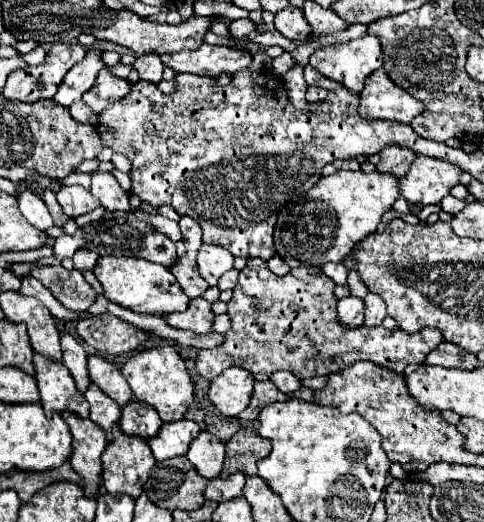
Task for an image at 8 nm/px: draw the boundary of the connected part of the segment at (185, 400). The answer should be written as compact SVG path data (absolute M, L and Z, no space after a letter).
M171 345L139 351L123 365L121 373L127 379L127 383L131 385L135 399L155 407L163 421L179 421L185 415L187 407L193 403L195 383L191 381L191 375L187 371L183 357Z

